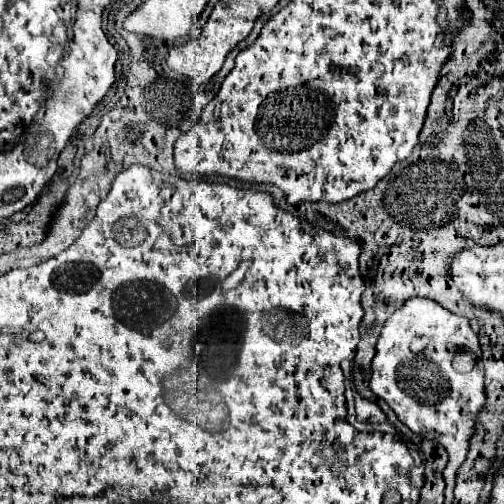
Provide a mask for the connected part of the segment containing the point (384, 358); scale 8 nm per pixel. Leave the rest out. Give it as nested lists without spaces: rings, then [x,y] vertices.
[[[411,297],[383,325],[381,337],[377,341],[377,353],[371,363],[371,383],[369,383],[369,389],[395,411],[395,415],[399,417],[401,423],[405,423],[417,435],[433,437],[447,449],[449,463],[443,471],[447,489],[455,489],[455,473],[461,467],[461,461],[465,461],[465,453],[469,451],[469,441],[475,433],[477,415],[487,403],[483,373],[479,369],[473,369],[469,373],[459,373],[453,369],[453,359],[459,353],[459,349],[465,349],[467,353],[471,353],[477,363],[481,361],[479,359],[481,357],[479,339],[471,331],[469,319],[449,313],[447,309],[443,309],[441,305],[437,305],[431,299]]]

